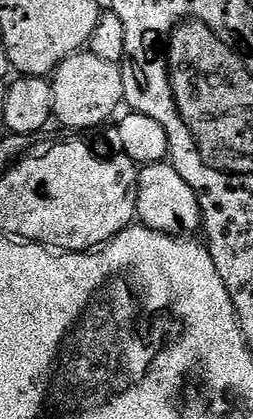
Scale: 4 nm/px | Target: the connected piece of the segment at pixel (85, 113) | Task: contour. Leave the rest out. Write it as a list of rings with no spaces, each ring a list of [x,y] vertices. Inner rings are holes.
[[[81,52],[62,60],[50,76],[52,84],[52,117],[68,130],[92,130],[100,126],[124,102],[124,85],[119,65]]]

